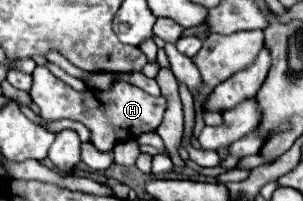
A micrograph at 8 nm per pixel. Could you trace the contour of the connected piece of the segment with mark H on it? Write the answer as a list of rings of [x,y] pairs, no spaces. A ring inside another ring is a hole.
[[[37,66],[33,70],[33,86],[31,86],[31,98],[39,106],[41,116],[45,120],[59,120],[59,118],[71,118],[83,122],[91,130],[91,142],[95,148],[107,152],[113,150],[115,142],[137,138],[145,130],[155,130],[165,114],[167,98],[165,96],[151,96],[145,90],[129,84],[129,82],[115,82],[106,91],[88,89],[85,92],[73,90],[69,84],[53,76],[45,66]]]

